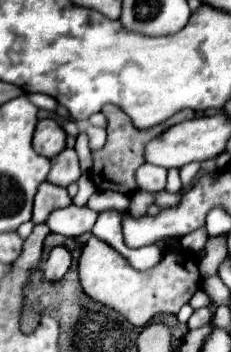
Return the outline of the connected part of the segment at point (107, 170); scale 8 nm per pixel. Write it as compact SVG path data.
M106 105L102 109L102 113L106 115L108 119L108 139L106 139L106 145L100 149L100 151L94 151L92 153L92 159L96 165L94 171L102 171L104 169L104 177L108 179L108 183L114 183L114 185L120 185L120 171L122 171L122 163L132 163L132 161L144 161L144 149L146 149L146 143L152 139L152 137L158 137L162 135L166 129L170 129L172 125L180 123L180 121L186 121L186 119L194 119L196 113L190 111L190 109L184 109L180 113L176 113L174 117L170 117L168 121L152 127L152 129L146 129L146 131L138 131L136 127L132 127L132 121L128 119L128 115L124 111L120 111L120 107L116 105Z

